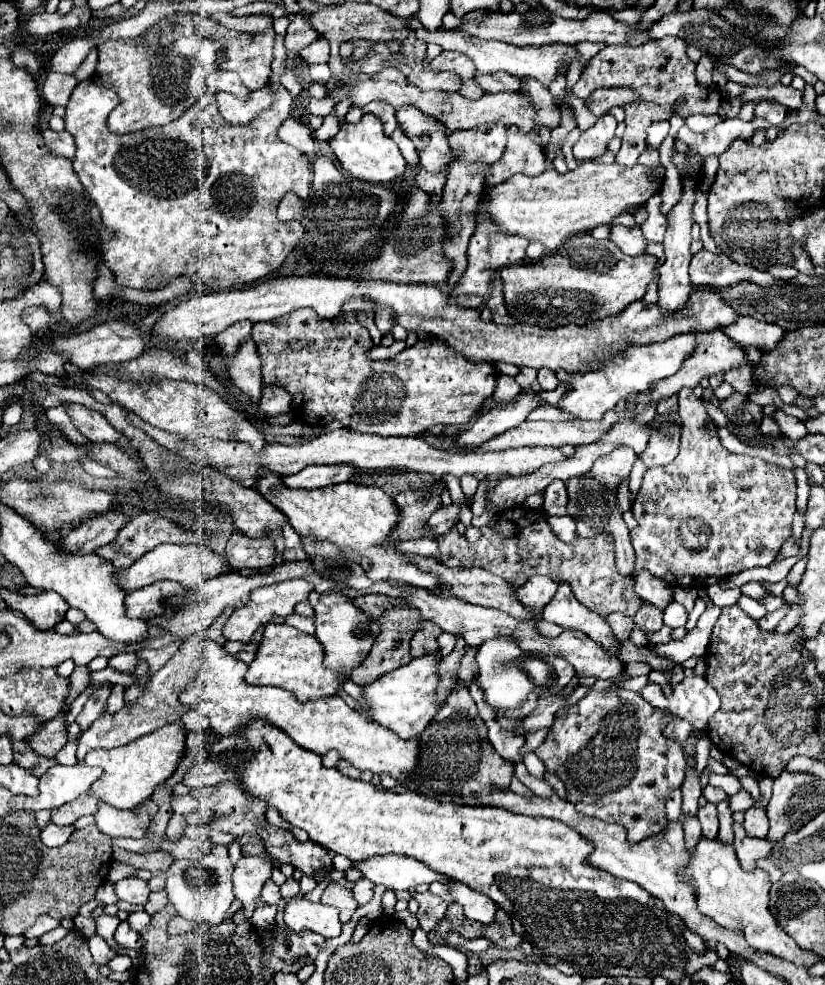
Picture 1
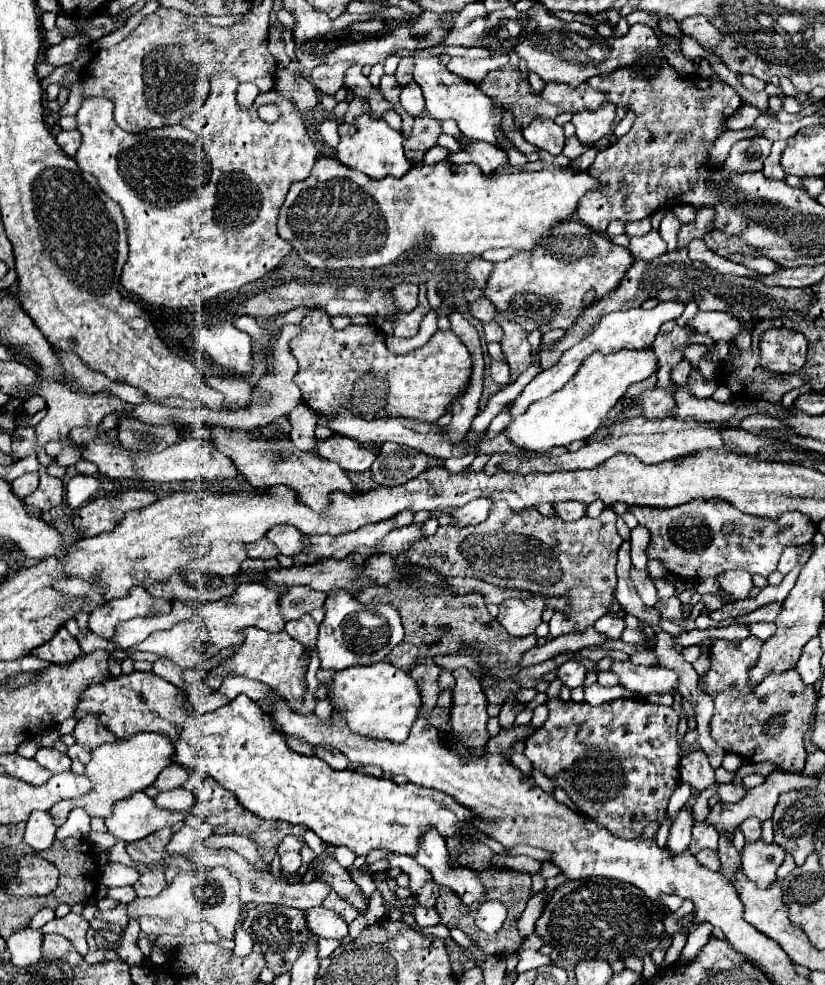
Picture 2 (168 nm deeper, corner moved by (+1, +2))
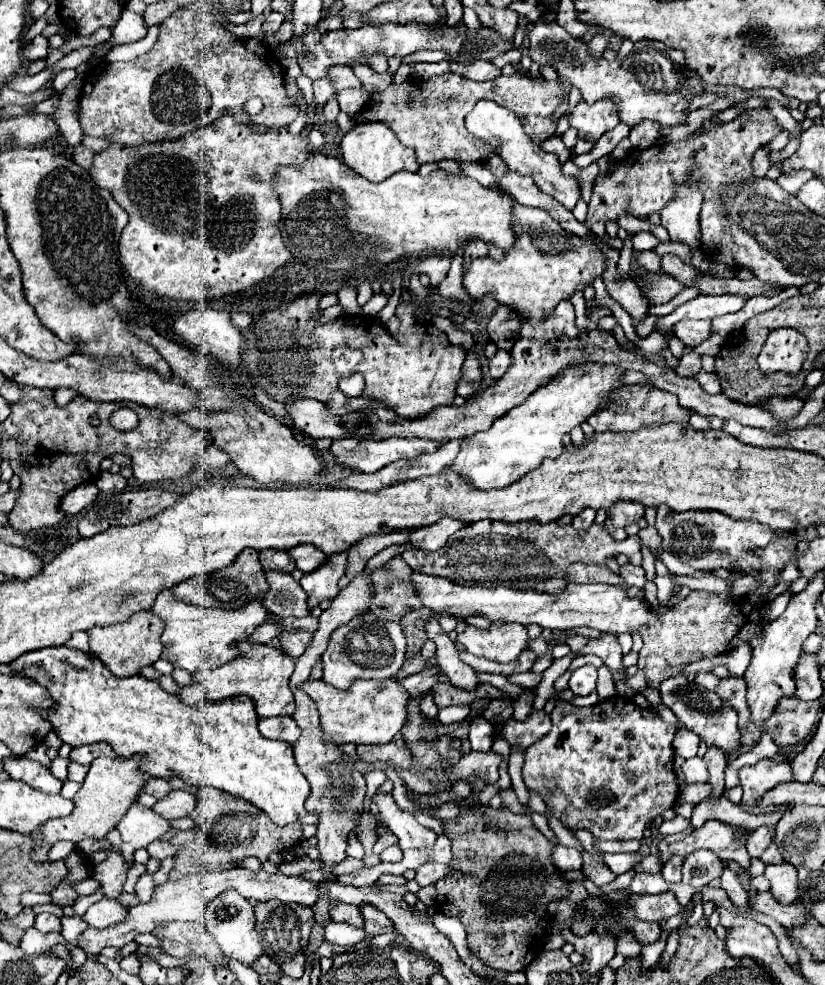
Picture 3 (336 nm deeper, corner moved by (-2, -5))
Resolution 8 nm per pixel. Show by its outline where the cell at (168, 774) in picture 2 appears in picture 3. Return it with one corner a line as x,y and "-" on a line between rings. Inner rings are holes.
148,778
144,792
156,796
156,798
166,798
170,794
170,784
166,778

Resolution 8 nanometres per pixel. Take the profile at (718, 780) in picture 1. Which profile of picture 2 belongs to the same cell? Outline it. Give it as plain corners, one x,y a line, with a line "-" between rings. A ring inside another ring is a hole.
693,751
681,759
681,781
689,783
697,791
703,791
715,783
713,767
703,751

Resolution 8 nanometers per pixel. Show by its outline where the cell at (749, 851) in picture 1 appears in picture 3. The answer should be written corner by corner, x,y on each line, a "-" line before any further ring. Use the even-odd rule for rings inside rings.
790,862
766,866
764,870
766,880
770,882
770,892
780,904
792,904
796,900
796,888
798,888
798,878
796,878
796,868

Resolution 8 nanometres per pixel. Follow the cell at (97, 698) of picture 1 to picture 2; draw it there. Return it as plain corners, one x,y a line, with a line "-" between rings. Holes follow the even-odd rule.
87,715
85,719
79,719
79,723
77,723
75,731
73,731
73,737
81,747
85,747
89,751
103,745
103,743
117,741
117,737
109,729
105,729
105,727
101,727
97,723
95,715

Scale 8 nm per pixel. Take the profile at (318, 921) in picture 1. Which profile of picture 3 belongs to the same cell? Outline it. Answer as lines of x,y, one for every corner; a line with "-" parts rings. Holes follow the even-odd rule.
328,922
326,926
326,940
336,944
336,946
354,946
366,936
364,930
358,930
348,924
338,924
338,922

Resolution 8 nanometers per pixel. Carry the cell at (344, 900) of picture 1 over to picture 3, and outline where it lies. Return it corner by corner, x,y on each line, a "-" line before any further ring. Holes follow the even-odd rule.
334,900
334,904
330,904
330,916
334,922
346,922
356,928
362,928
362,924
364,924
362,914
358,912
358,906
344,904
340,900

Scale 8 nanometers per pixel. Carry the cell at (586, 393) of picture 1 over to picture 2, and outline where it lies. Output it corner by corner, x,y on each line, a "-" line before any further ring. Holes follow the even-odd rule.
653,349
619,351
611,355
593,353
581,363
581,369
577,369
573,379
567,381
561,391
529,405
529,409
521,413
521,417
513,417
503,431
513,445
529,451
549,451
551,447
567,447
573,441
587,439
597,431
603,417
625,395
629,385
647,379
655,367
657,357

